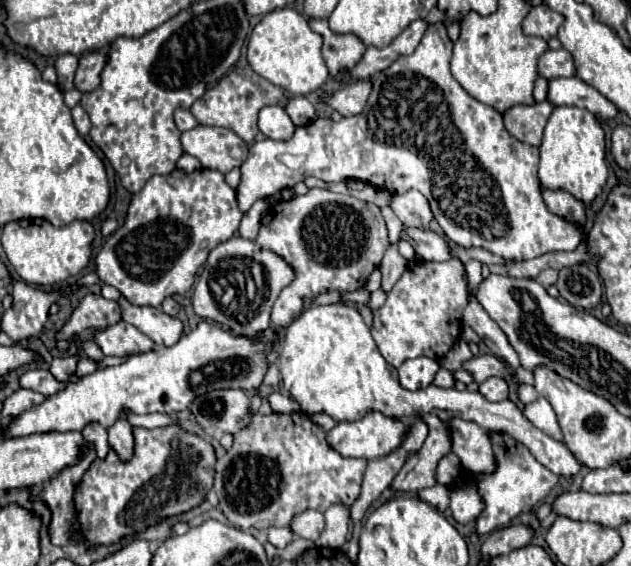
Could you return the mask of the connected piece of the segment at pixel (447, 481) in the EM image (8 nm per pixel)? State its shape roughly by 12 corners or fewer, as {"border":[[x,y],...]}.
{"border":[[448,453],[438,461],[436,481],[452,485],[460,465],[458,455]]}

